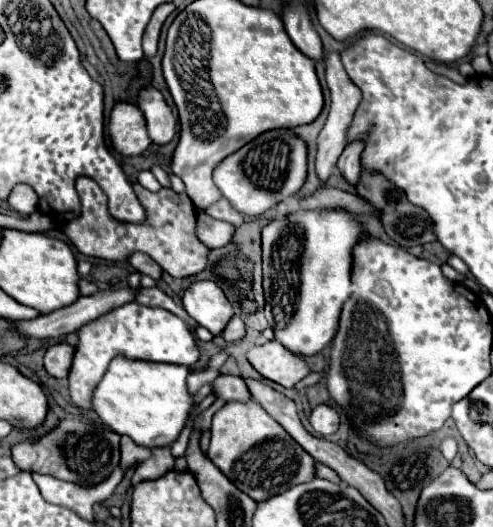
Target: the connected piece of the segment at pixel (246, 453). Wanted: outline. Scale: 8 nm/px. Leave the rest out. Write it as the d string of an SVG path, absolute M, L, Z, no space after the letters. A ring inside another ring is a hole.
M227 402L211 424L211 444L207 450L211 462L247 496L263 502L287 488L315 478L315 460L277 424L259 404Z

